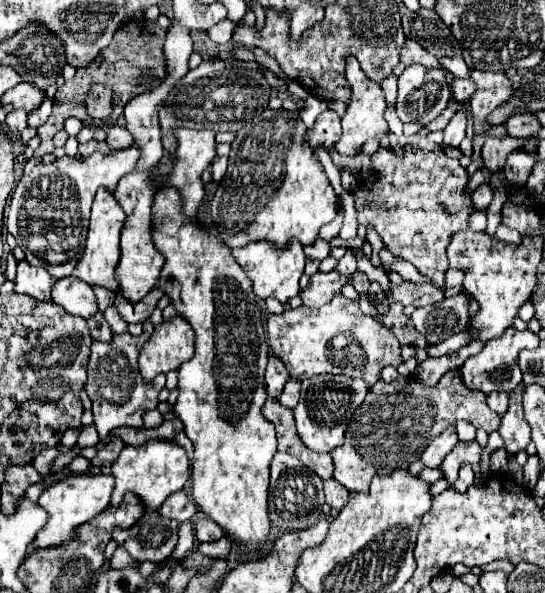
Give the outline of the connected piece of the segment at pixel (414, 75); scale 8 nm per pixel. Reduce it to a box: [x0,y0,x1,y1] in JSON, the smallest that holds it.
[396,66,452,122]

